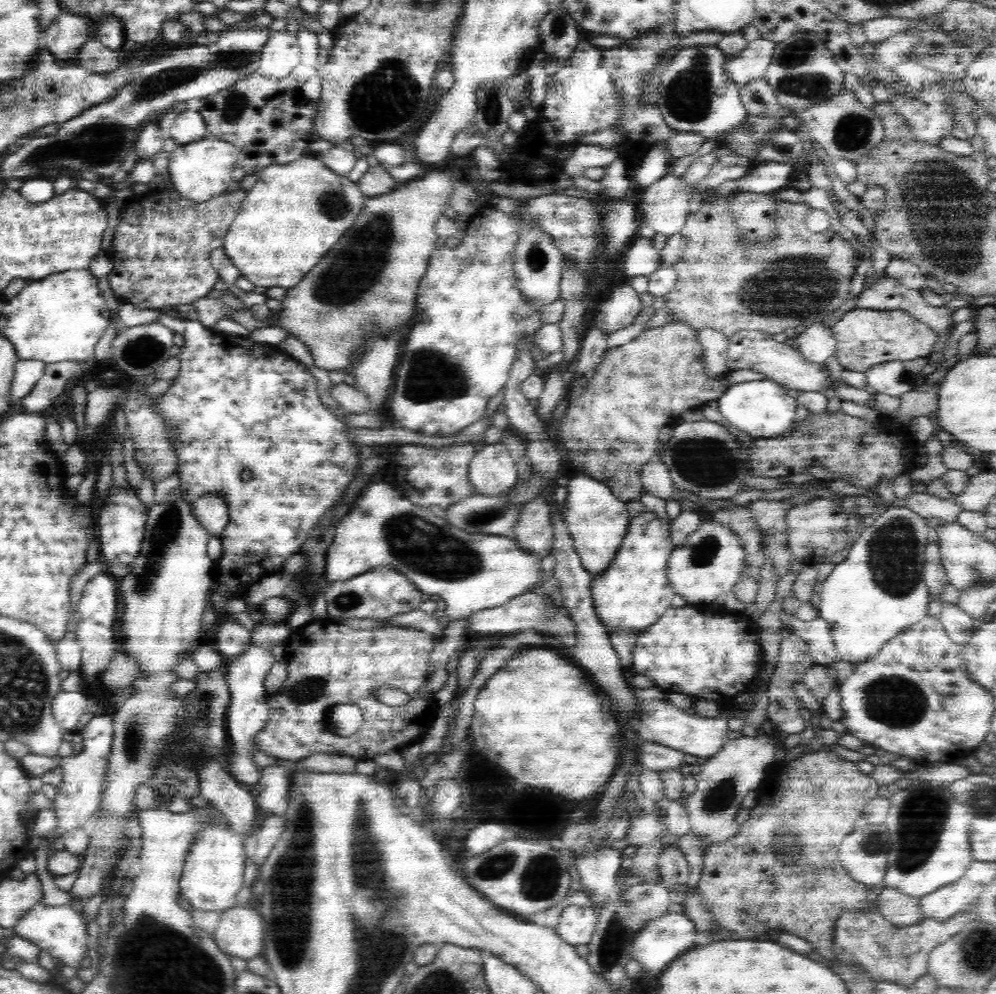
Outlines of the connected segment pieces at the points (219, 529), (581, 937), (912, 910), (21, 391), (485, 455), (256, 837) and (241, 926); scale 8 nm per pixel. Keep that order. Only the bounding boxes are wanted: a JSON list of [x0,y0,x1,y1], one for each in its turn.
[[191,492,229,537],[556,905,599,944],[878,886,925,926],[10,360,46,403],[469,442,519,496],[243,814,286,866],[212,905,265,958]]

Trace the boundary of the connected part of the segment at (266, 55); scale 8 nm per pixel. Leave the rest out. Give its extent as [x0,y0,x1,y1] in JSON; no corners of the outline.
[260,31,300,78]

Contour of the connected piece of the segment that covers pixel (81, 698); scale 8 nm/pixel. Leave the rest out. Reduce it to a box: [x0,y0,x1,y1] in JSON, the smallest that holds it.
[51,691,88,732]

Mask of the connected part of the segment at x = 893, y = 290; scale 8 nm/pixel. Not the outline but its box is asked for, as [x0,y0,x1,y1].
[854,276,962,337]

